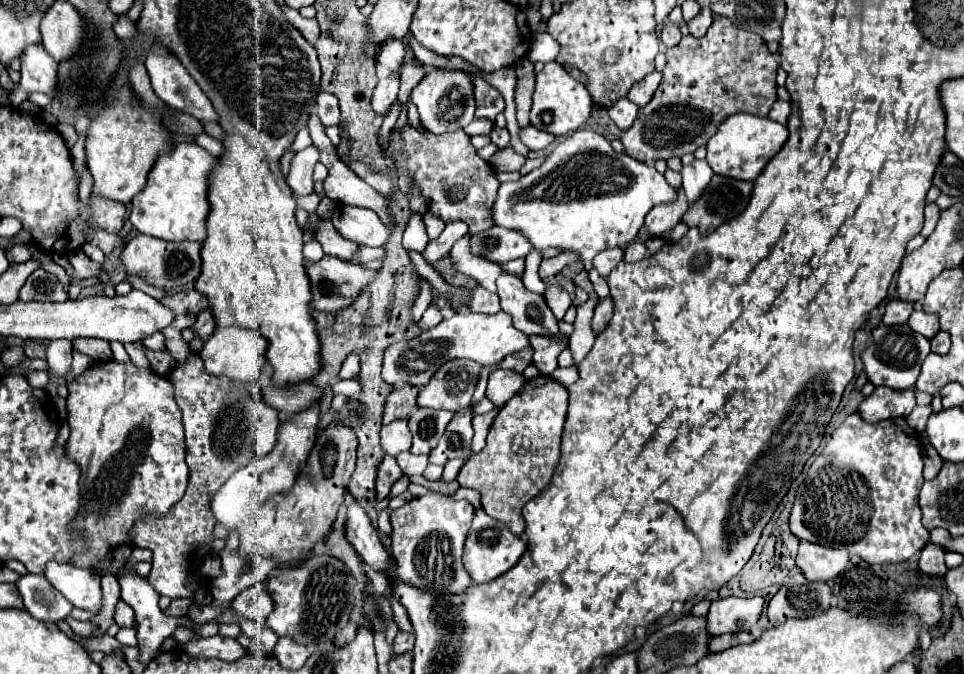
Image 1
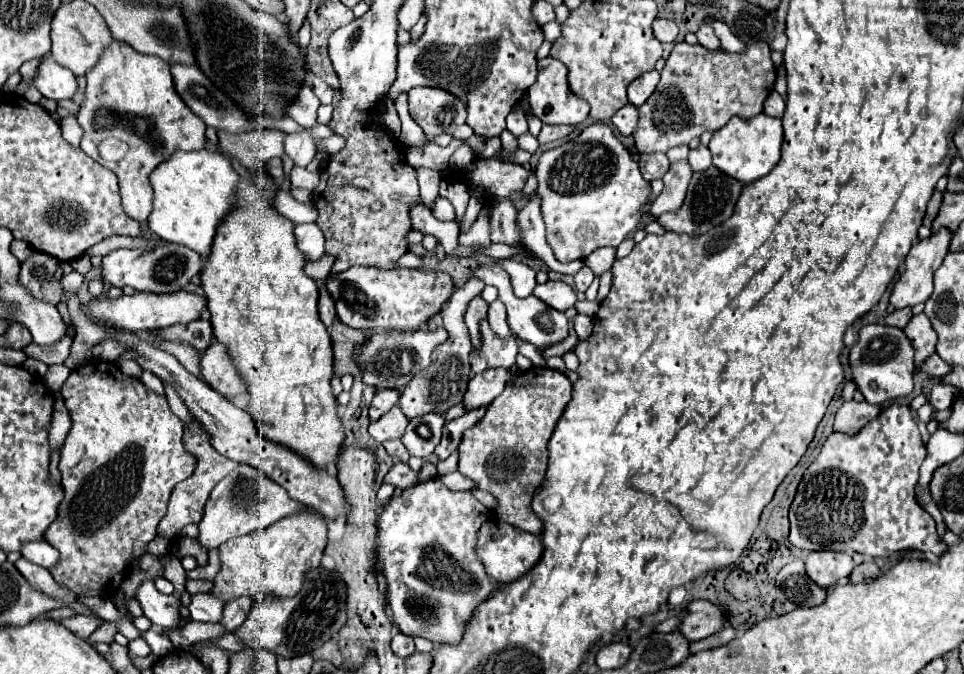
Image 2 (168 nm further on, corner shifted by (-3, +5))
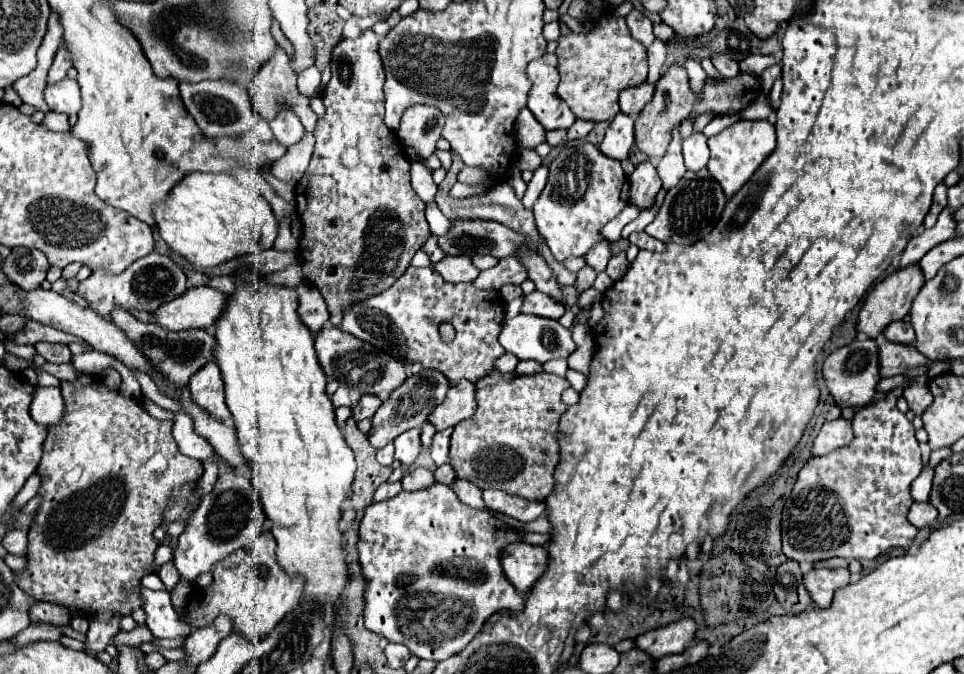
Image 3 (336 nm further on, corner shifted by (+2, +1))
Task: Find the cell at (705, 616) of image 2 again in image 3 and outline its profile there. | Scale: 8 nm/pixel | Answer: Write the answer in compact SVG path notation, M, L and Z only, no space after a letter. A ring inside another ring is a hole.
M682 618L638 636L636 648L652 654L654 658L680 654L684 652L684 646L688 646L694 640L694 634L696 634L696 622L692 618Z

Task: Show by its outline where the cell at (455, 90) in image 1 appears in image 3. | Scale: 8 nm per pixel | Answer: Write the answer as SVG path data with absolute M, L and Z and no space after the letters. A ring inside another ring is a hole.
M414 104L404 110L398 130L398 140L404 146L414 148L422 158L432 156L436 142L442 138L446 116L438 108L428 104Z

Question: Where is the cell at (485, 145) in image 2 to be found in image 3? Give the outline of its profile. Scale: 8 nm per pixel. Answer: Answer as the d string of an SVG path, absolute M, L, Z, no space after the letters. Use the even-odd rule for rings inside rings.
M451 151L451 153L452 165L447 172L446 178L438 186L435 198L435 202L441 212L449 220L464 220L464 218L466 218L466 220L494 220L494 222L500 222L500 224L504 224L504 226L508 226L508 228L514 228L514 230L518 230L518 232L526 234L526 236L528 236L530 246L532 246L532 248L536 248L536 250L540 252L540 256L546 260L546 264L554 270L556 280L558 280L560 284L568 284L568 286L572 286L572 284L574 284L576 274L574 274L574 272L568 272L568 270L566 270L560 262L556 262L556 260L554 260L554 256L550 256L550 248L546 246L546 242L544 242L542 234L538 232L538 228L536 228L536 224L534 224L534 216L532 216L532 212L530 212L530 210L526 210L526 208L522 206L520 198L516 196L514 188L512 188L508 182L498 182L498 184L490 190L490 192L484 192L484 194L478 194L478 196L468 196L466 199L450 198L448 188L451 188L451 186L453 186L456 182L457 173L464 166L464 163L458 154L453 151Z

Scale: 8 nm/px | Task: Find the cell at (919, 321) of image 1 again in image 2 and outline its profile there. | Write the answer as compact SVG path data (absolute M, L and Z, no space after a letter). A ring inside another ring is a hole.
M917 314L905 328L905 336L911 340L915 348L915 366L919 368L933 352L935 352L935 330L925 314Z

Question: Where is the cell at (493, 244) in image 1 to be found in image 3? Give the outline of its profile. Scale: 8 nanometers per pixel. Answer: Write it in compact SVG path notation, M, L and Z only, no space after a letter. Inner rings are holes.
M540 166L536 172L534 172L534 178L528 182L528 188L526 188L526 194L522 198L522 204L532 210L534 202L538 200L538 196L542 194L544 190L544 184L546 184L546 178L548 178L548 168L546 166Z

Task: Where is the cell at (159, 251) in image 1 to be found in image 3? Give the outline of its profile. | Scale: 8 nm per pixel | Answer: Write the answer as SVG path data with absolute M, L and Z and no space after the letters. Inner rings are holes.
M152 252L136 260L122 274L108 274L98 268L98 272L92 272L78 286L78 294L90 302L90 308L106 318L116 306L122 306L126 310L134 308L154 312L160 304L166 304L184 294L184 290L186 290L186 274L182 272L182 268L170 256L162 256L158 252Z

